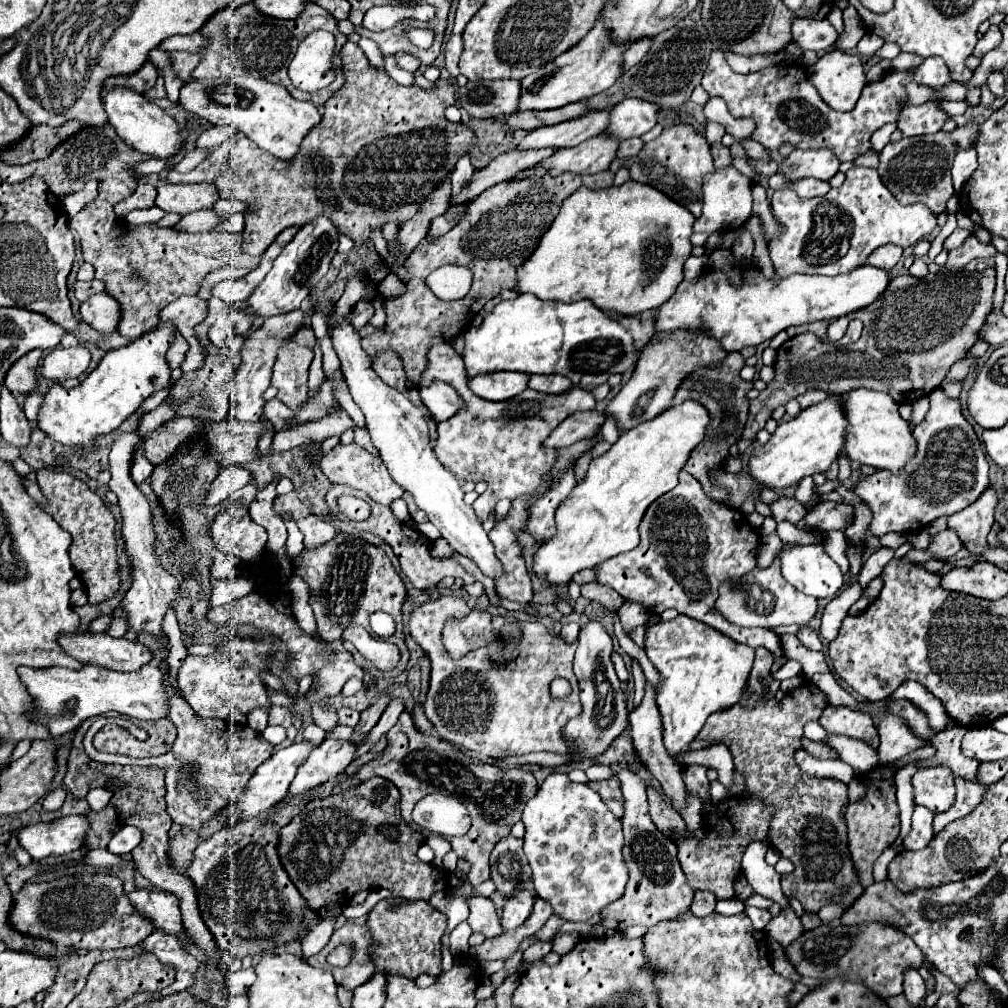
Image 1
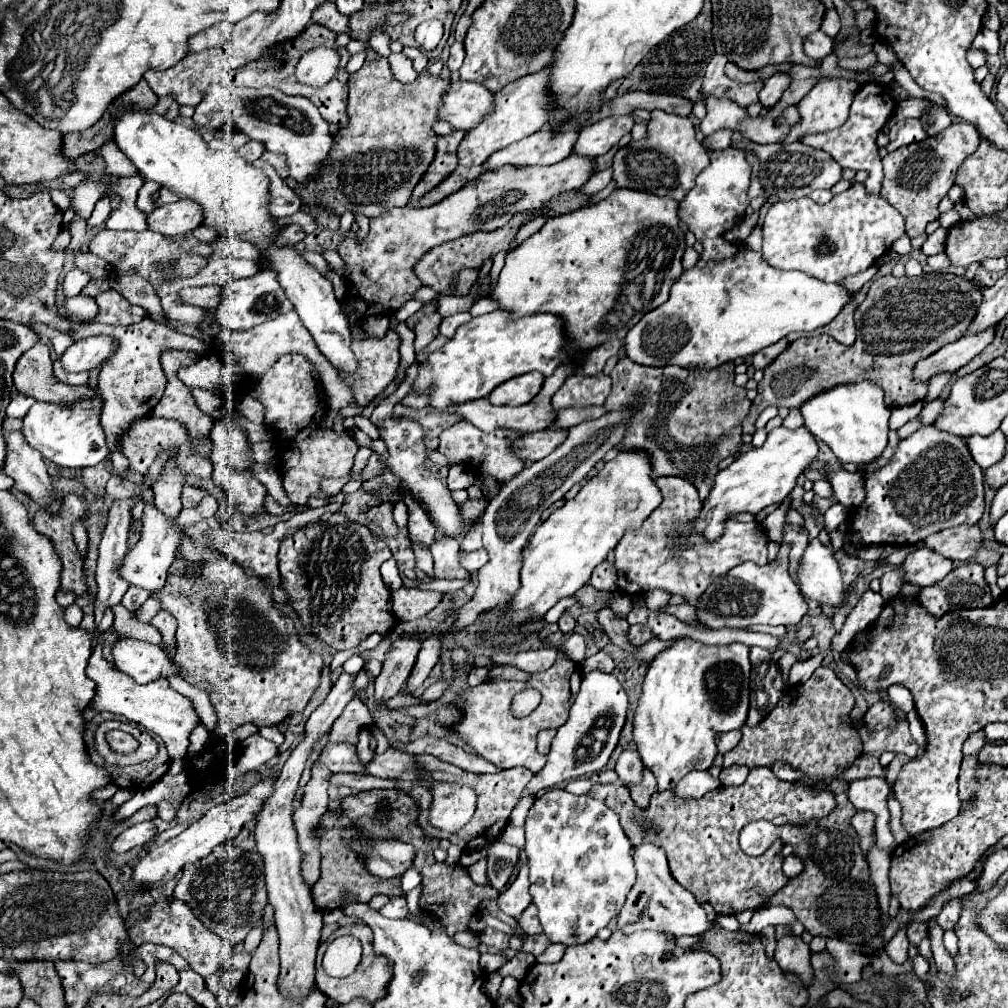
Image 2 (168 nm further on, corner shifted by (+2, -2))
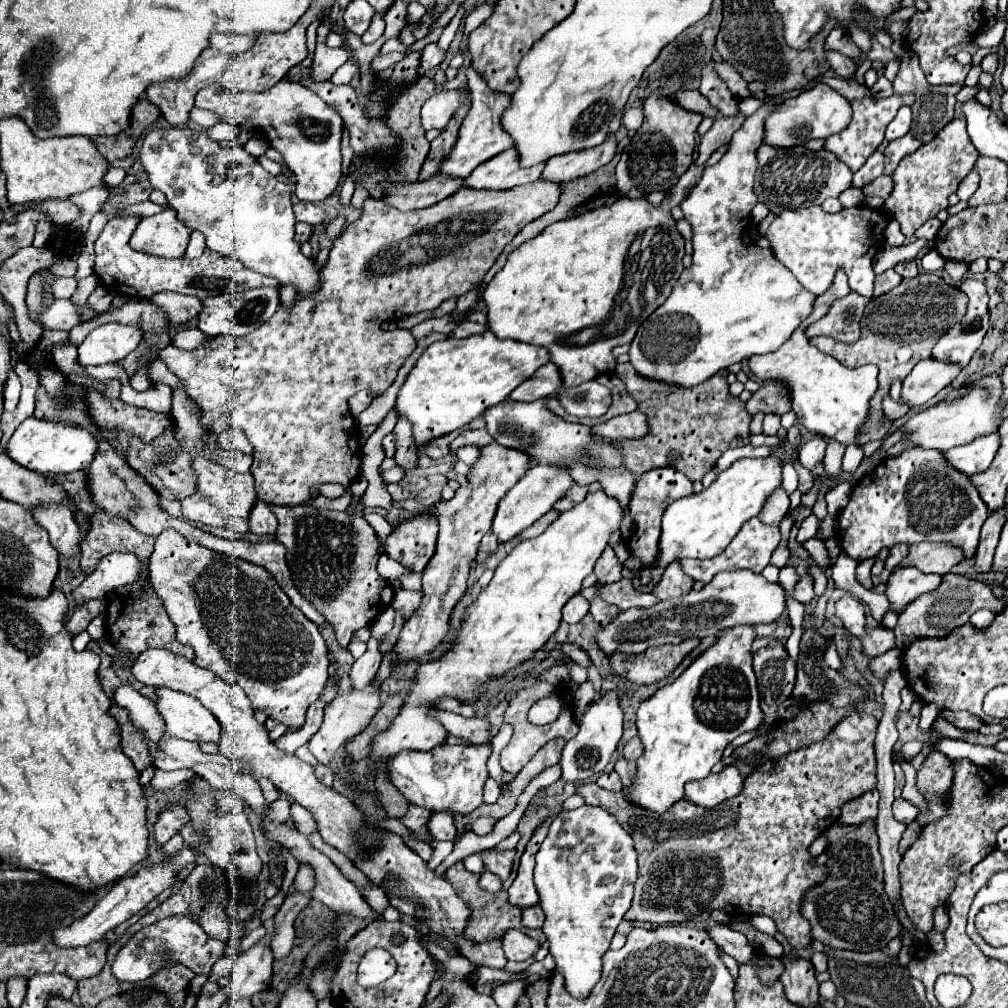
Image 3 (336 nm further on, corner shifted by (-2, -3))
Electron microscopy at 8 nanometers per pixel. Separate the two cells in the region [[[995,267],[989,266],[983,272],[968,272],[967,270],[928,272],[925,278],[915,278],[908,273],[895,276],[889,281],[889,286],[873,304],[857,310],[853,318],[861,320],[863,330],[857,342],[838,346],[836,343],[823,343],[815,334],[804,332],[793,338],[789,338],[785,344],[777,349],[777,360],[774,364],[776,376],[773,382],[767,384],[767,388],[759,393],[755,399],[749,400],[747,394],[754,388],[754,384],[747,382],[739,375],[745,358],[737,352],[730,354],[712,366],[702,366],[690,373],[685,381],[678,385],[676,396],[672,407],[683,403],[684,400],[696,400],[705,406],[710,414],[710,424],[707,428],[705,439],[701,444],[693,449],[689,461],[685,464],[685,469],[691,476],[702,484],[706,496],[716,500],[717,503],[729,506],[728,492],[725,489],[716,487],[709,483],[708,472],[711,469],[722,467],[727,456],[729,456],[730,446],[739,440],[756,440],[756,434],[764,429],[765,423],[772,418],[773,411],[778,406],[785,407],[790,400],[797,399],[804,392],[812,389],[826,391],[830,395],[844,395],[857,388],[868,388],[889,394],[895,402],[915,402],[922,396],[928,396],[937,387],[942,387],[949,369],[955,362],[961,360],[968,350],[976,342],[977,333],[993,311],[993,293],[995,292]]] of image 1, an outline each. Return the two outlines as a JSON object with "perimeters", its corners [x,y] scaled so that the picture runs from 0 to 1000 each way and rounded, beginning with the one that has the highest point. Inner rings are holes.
{"perimeters":[[[[981,264],[975,270],[959,268],[921,270],[918,276],[908,276],[901,271],[888,274],[882,284],[866,302],[850,308],[846,315],[854,317],[856,327],[850,339],[831,343],[829,340],[816,340],[809,331],[798,329],[783,335],[771,346],[768,361],[770,373],[753,393],[744,397],[740,424],[734,437],[750,437],[750,431],[758,426],[759,420],[766,415],[772,403],[779,404],[784,397],[791,396],[798,389],[806,386],[819,388],[823,392],[837,392],[850,385],[861,385],[882,391],[888,399],[908,399],[915,393],[921,393],[930,384],[935,384],[941,366],[953,357],[968,339],[969,330],[985,309],[985,291],[987,290],[987,265]]],[[[733,348],[724,349],[716,359],[690,366],[688,370],[685,370],[684,374],[681,374],[680,378],[673,382],[673,387],[667,400],[667,404],[670,404],[673,400],[678,400],[679,397],[690,397],[691,400],[699,403],[700,408],[703,408],[704,421],[701,425],[699,436],[696,436],[695,440],[692,440],[691,444],[688,445],[679,466],[696,480],[700,492],[704,492],[704,495],[720,502],[724,501],[722,488],[717,484],[705,481],[702,468],[705,465],[716,463],[719,455],[724,451],[723,443],[734,437],[737,426],[740,424],[744,404],[744,397],[741,395],[741,391],[743,387],[748,385],[748,381],[741,379],[733,372],[737,363],[740,362],[739,358]]]]}

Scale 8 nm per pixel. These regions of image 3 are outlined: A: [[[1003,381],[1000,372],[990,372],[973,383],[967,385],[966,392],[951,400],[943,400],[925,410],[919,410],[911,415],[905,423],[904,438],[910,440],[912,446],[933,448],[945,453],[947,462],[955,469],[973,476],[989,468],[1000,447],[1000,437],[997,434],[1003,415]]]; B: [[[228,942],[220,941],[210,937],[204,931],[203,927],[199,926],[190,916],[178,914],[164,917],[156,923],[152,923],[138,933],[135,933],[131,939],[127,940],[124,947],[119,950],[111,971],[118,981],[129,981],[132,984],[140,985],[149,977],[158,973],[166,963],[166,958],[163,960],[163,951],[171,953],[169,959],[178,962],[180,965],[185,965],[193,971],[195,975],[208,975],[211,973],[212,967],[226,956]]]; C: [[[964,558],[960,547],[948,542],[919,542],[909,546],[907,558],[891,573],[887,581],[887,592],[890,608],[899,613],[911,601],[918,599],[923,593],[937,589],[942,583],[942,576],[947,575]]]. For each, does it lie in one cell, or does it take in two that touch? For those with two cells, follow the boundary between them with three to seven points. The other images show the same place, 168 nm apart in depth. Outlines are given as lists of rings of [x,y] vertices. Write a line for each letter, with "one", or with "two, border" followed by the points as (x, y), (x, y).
A: two, border (996, 433), (993, 432), (979, 436), (964, 444), (952, 446), (944, 452)
B: one
C: two, border (900, 566), (912, 565), (927, 573), (934, 572), (942, 575)

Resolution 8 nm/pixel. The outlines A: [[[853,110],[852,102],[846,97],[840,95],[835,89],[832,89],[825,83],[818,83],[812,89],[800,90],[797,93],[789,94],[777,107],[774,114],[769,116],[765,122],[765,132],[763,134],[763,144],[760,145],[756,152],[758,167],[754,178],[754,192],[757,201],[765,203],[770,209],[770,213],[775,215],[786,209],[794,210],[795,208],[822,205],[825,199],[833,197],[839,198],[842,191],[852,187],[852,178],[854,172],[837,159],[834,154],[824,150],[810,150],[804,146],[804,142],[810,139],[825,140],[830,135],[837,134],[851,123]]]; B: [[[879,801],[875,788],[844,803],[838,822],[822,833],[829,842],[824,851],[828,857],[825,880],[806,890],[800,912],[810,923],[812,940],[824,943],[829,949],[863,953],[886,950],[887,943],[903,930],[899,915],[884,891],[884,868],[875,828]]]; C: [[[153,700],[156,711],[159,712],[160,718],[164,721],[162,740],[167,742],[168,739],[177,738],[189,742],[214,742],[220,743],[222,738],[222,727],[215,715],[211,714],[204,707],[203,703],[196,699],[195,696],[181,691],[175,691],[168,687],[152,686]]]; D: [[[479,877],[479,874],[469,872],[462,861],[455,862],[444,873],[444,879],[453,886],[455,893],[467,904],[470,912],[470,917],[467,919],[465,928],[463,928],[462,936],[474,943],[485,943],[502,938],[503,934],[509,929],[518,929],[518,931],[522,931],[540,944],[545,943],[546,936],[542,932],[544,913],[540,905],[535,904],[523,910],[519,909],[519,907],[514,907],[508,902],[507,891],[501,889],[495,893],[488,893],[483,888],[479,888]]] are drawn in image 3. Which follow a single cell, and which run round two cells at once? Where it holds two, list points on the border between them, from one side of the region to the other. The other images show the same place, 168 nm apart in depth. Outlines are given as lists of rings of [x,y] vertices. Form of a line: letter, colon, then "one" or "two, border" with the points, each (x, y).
A: two, border (763, 144), (780, 147), (802, 144)
B: two, border (838, 822), (852, 824), (871, 820), (874, 823)
C: one
D: two, border (522, 910), (521, 923), (529, 928), (541, 929)

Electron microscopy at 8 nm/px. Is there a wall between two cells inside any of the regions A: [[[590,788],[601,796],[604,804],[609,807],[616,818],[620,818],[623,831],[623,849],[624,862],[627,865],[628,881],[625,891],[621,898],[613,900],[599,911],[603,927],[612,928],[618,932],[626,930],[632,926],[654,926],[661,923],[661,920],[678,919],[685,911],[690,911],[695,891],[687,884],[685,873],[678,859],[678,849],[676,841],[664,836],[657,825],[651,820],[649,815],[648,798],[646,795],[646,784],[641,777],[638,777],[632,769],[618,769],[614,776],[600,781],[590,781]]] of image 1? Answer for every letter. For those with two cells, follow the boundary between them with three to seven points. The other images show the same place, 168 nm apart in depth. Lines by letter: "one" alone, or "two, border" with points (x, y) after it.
A: two, border (615, 773), (619, 781), (623, 800), (620, 818)

